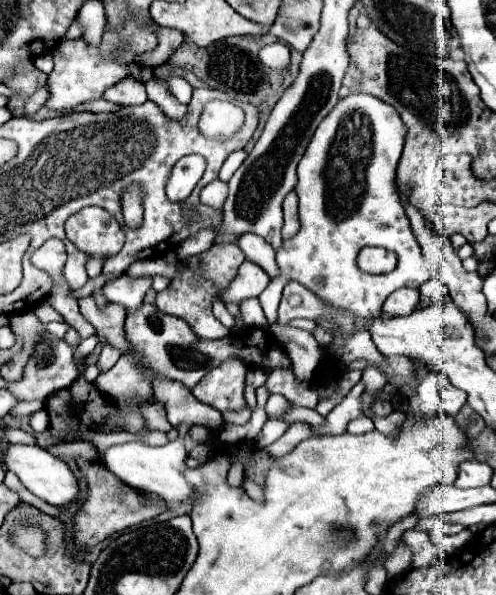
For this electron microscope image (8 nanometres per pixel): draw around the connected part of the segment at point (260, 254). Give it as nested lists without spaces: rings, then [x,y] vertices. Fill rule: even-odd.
[[[242,234],[236,244],[244,252],[246,260],[264,268],[266,274],[270,274],[270,278],[276,278],[276,274],[280,274],[280,268],[276,266],[276,260],[274,260],[274,248],[264,238],[256,234]]]

